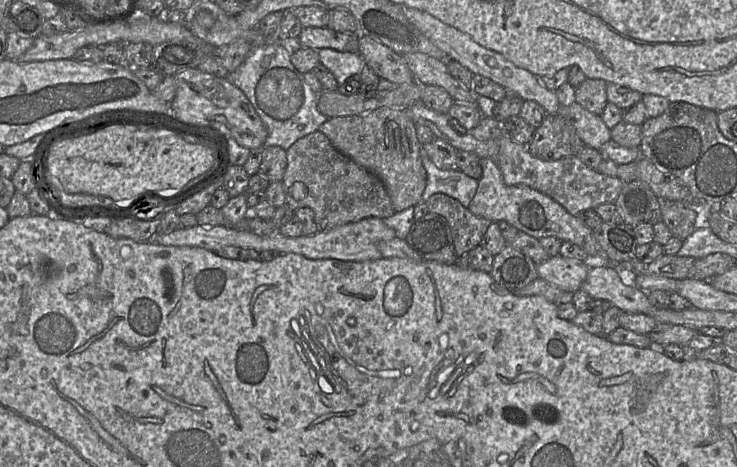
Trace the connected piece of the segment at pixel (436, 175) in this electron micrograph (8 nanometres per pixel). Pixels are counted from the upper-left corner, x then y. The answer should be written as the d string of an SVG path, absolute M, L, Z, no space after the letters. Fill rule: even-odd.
M421 145L421 159L423 167L426 171L426 186L422 193L422 202L426 201L433 194L443 193L458 200L464 207L467 208L476 193L478 180L465 175L458 169L441 170L437 168L433 164L433 162L428 158L428 156L422 152L422 145Z

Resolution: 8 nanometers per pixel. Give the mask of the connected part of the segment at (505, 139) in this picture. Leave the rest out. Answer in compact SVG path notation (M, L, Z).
M503 131L497 138L499 147L496 163L506 185L526 185L558 202L570 214L577 216L604 203L614 203L624 182L586 166L578 156L568 156L555 161L538 159L531 155L527 145L516 143Z

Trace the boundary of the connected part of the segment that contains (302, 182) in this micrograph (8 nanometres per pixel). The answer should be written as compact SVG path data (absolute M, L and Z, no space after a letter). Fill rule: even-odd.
M319 130L298 139L287 150L282 182L286 204L294 210L311 208L320 230L369 217L384 219L395 213L382 181L337 151Z

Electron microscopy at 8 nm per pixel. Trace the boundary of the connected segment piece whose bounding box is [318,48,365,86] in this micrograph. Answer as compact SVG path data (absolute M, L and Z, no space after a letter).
M333 49L318 50L319 62L335 77L338 86L355 74L359 74L365 65L363 58L357 52L339 52Z

